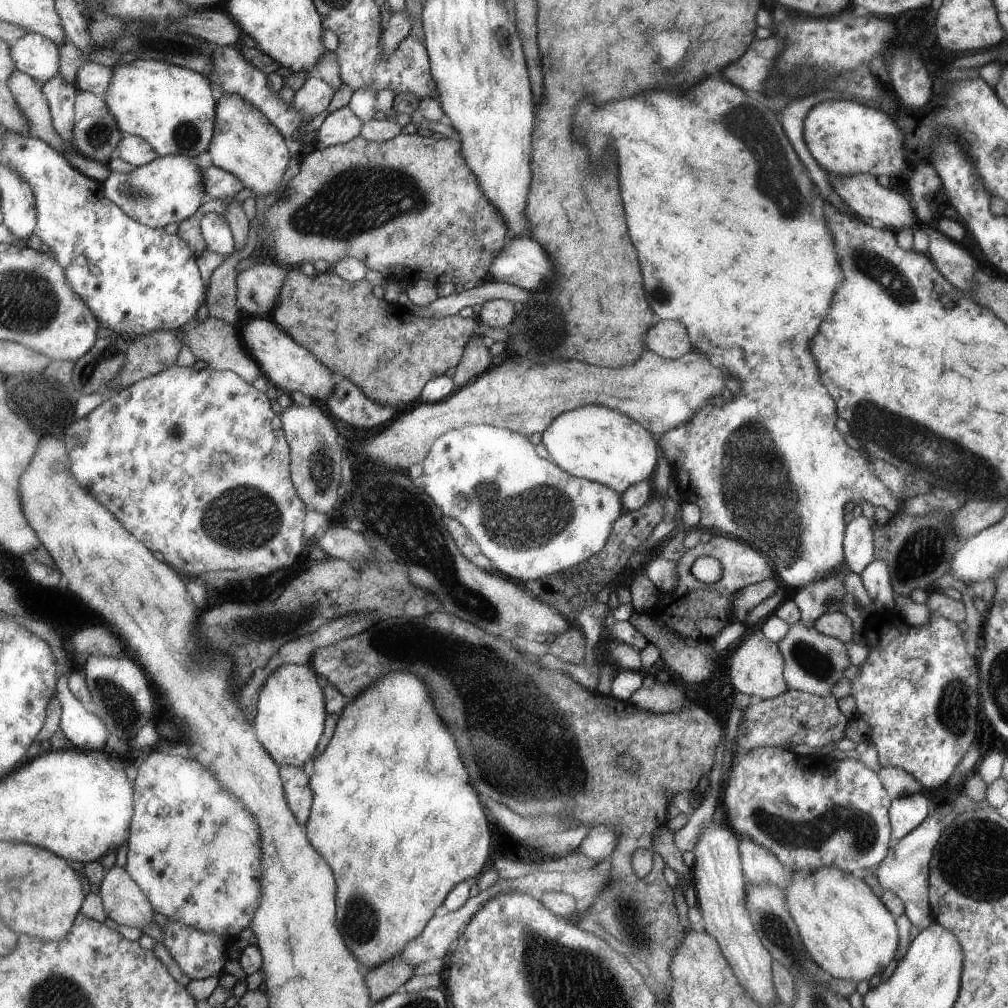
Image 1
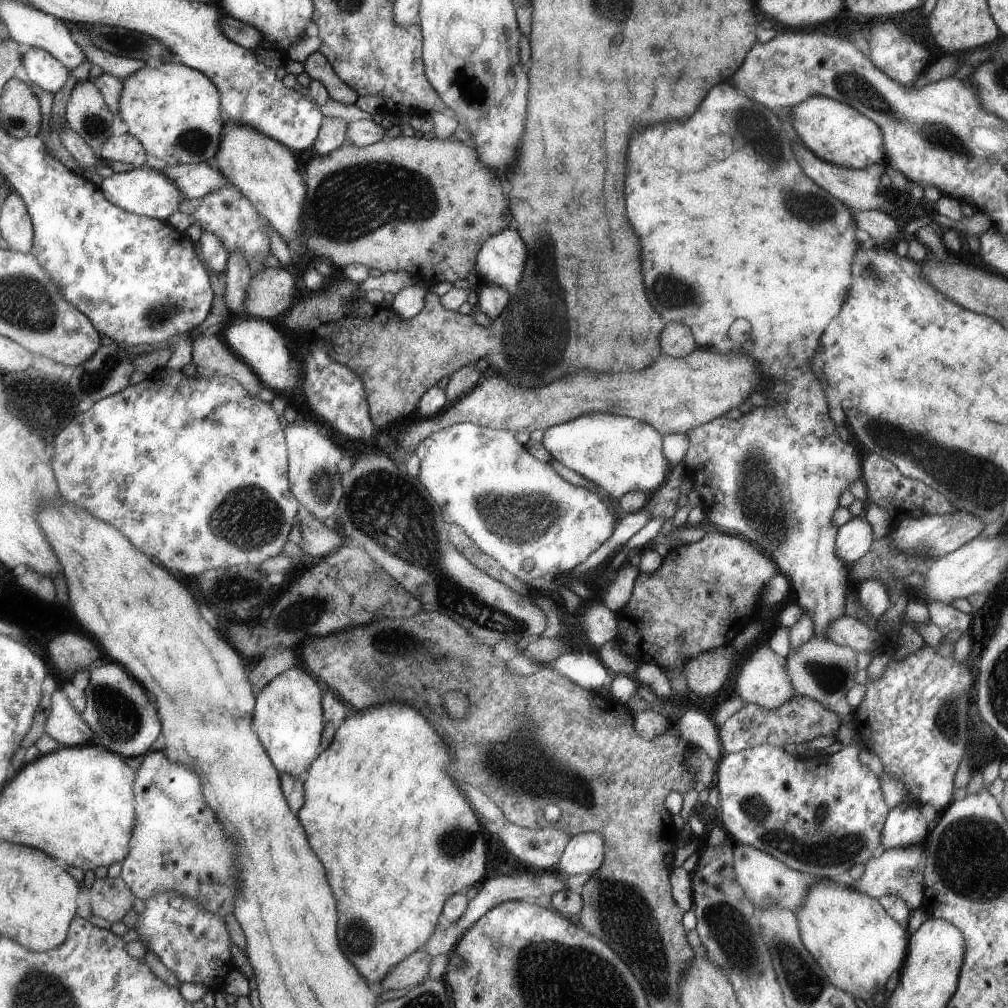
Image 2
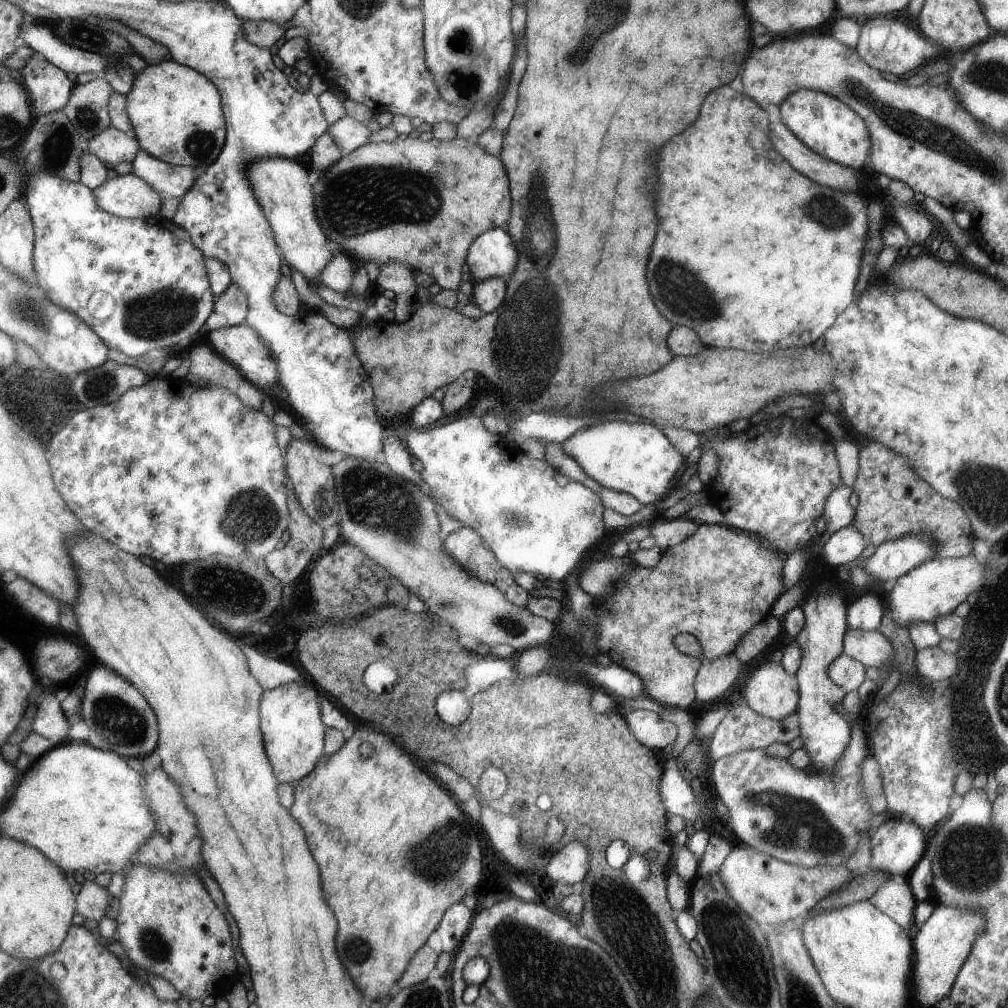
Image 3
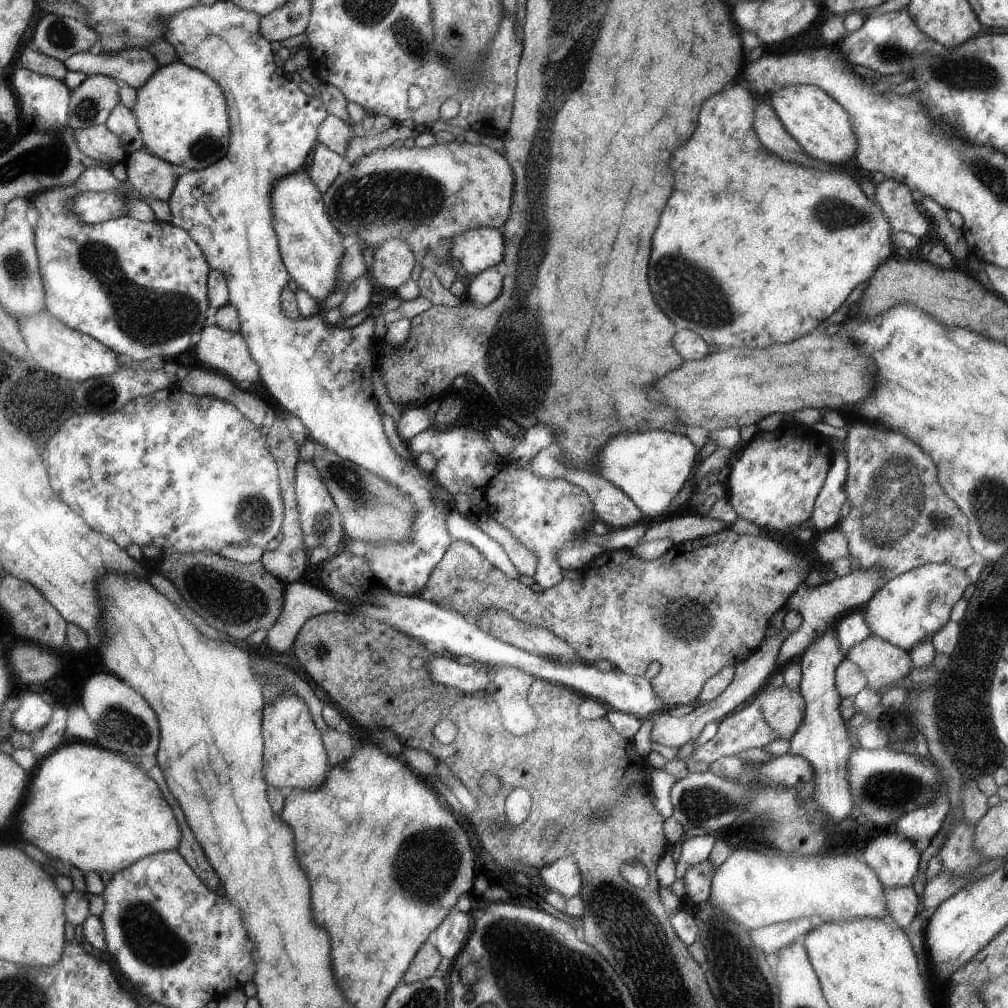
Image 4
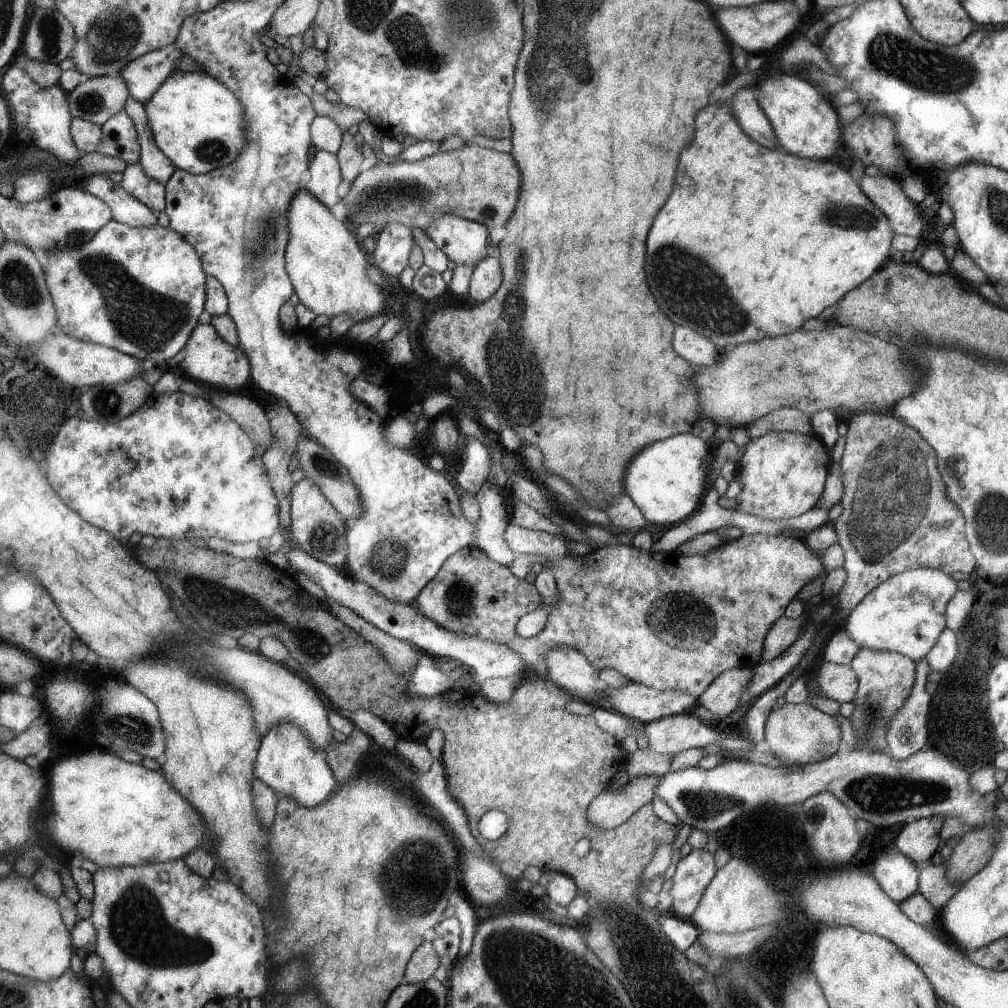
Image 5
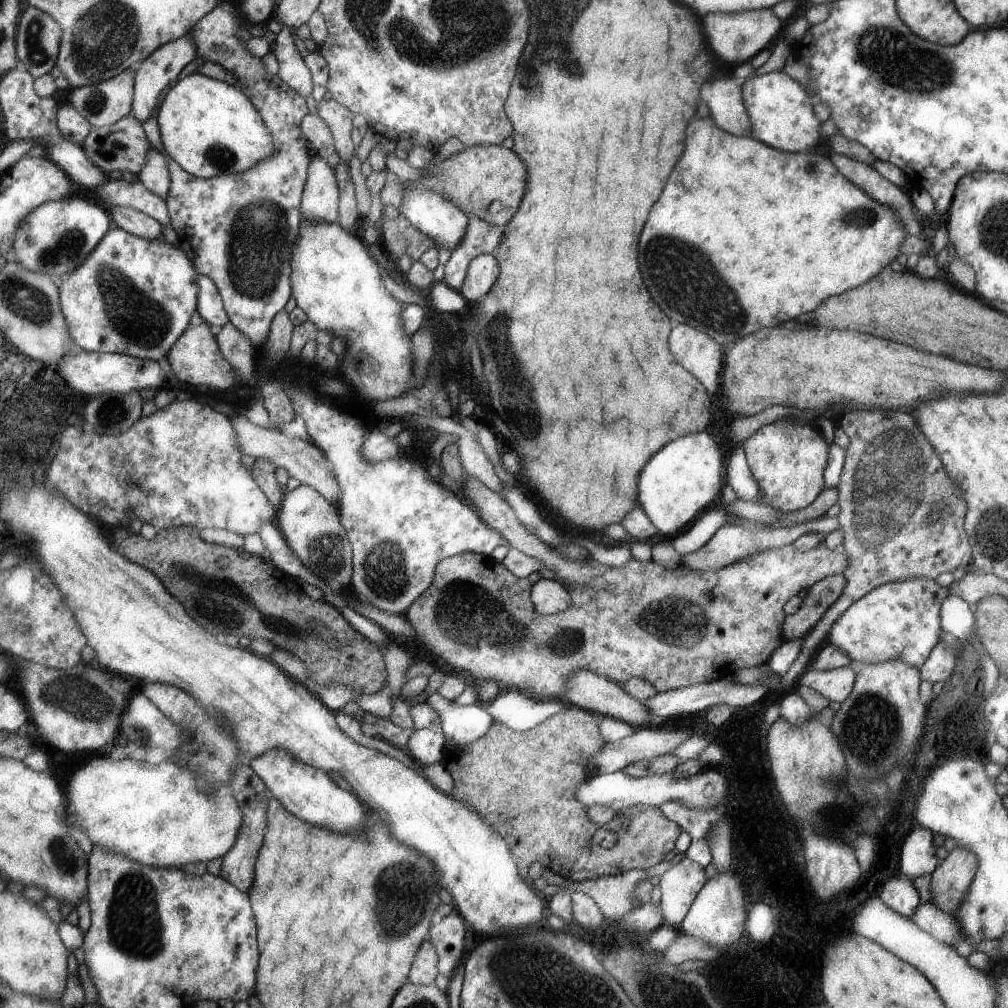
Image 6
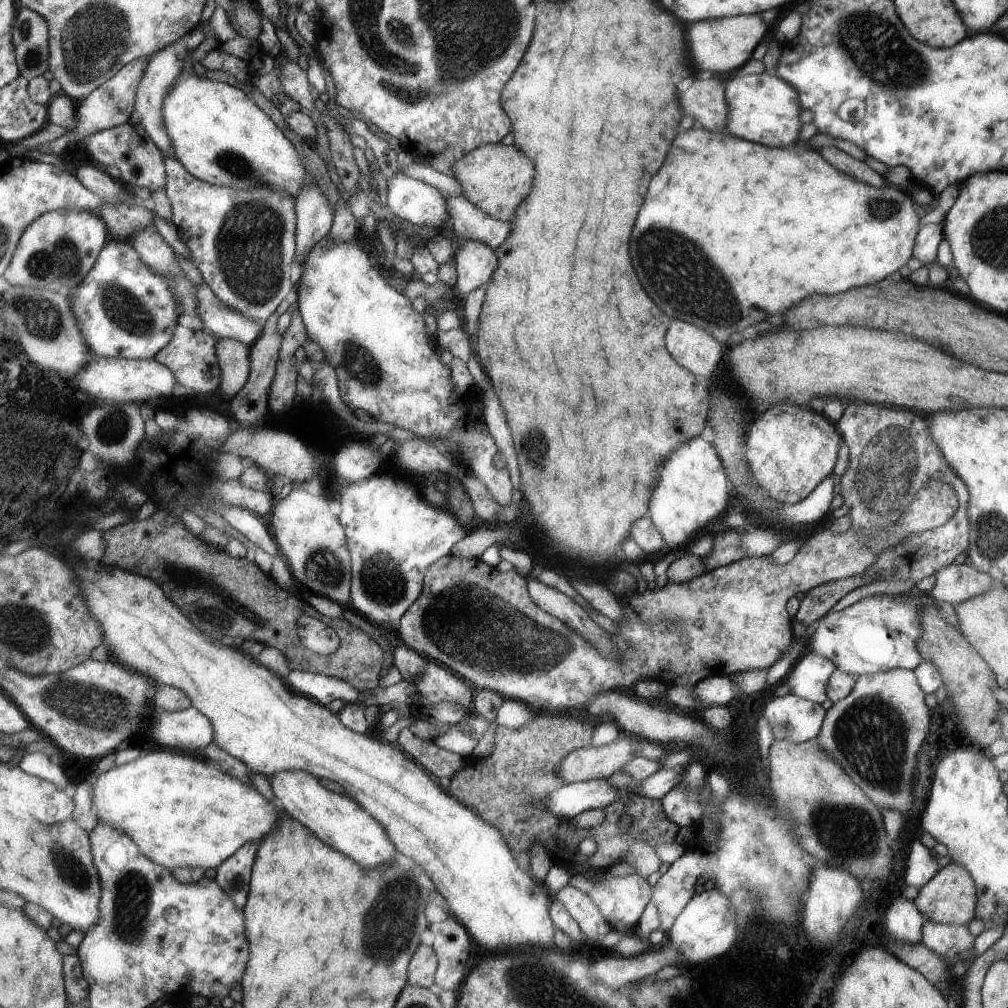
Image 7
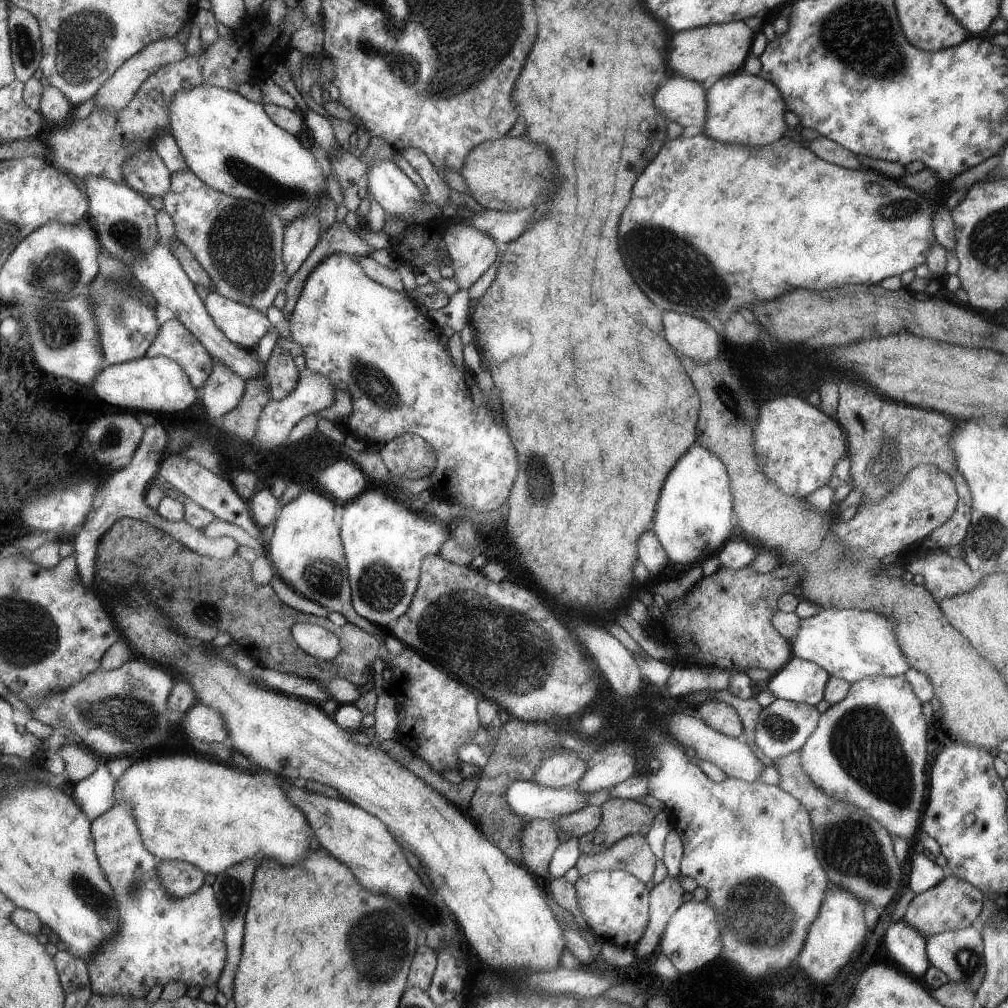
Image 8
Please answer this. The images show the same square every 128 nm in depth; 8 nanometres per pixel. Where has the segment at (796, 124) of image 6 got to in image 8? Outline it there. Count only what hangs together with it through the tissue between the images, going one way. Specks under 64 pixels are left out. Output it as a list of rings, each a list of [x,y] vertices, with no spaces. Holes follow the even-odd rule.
[[[738,72],[722,79],[708,87],[708,122],[703,132],[706,136],[730,144],[746,144],[766,146],[782,138],[786,132],[784,110],[786,101],[779,86],[772,84],[760,75]]]

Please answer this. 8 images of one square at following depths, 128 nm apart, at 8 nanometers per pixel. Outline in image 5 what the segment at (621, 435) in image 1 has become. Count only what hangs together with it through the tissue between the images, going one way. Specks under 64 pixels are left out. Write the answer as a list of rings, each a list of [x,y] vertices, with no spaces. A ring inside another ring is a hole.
[[[681,433],[644,448],[628,470],[625,494],[654,526],[673,528],[692,517],[702,506],[706,488],[712,487],[709,445],[692,433]],[[706,458],[709,458],[706,461]]]

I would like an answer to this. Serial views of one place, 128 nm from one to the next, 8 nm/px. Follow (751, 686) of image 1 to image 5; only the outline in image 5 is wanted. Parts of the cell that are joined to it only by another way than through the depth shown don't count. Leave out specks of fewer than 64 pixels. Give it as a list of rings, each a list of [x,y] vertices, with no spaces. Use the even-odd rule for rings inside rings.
[[[786,702],[776,708],[766,722],[766,749],[776,756],[786,769],[804,767],[832,757],[842,749],[842,727],[834,716],[826,715],[810,703]]]

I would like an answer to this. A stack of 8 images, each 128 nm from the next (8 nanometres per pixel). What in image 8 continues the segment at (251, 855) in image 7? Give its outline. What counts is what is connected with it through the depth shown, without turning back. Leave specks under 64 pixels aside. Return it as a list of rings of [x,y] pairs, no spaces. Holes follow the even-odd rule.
[[[240,862],[232,868],[216,875],[212,888],[216,894],[216,900],[222,908],[222,924],[224,924],[224,942],[226,942],[226,964],[220,974],[217,984],[218,990],[230,1000],[234,996],[234,975],[238,962],[240,962],[240,948],[242,948],[243,928],[245,924],[246,908],[250,900],[250,888],[252,888],[252,878],[256,872],[256,862]]]

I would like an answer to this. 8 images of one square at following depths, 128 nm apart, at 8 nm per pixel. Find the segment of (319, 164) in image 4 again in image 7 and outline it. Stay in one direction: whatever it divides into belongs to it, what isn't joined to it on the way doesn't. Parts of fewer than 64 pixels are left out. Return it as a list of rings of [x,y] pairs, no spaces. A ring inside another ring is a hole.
[[[313,183],[295,197],[297,216],[296,248],[300,264],[306,261],[308,254],[326,239],[334,219],[334,208],[326,192],[320,185]]]

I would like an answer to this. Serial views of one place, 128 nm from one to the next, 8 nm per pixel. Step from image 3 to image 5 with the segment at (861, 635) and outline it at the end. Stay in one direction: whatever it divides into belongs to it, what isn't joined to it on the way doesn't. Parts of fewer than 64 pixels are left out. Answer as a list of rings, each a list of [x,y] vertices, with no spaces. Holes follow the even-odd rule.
[[[861,649],[850,666],[858,676],[859,684],[855,699],[851,701],[856,708],[849,718],[857,735],[856,748],[886,752],[886,736],[890,722],[914,689],[916,663],[896,652]]]

